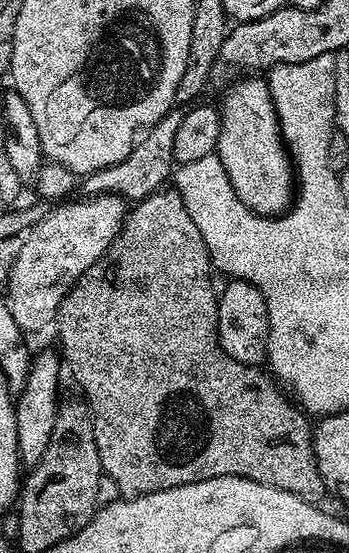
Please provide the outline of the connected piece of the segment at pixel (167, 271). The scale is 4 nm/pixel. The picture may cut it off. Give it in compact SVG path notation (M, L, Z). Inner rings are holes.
M167 187L158 193L151 193L130 210L103 260L82 273L60 303L57 318L60 345L58 348L61 350L62 360L71 364L71 373L87 396L85 401L95 423L97 455L101 459L104 474L117 483L124 498L140 497L153 491L181 487L187 483L197 483L214 477L244 477L257 483L265 483L269 487L277 487L281 491L289 491L312 503L322 502L322 497L326 498L328 492L317 467L312 422L307 422L308 414L298 404L291 405L287 399L288 394L266 372L263 374L259 367L233 359L223 350L218 335L219 302L217 289L211 286L211 272L211 257L207 254L205 239L201 239L201 231L197 231L197 223L189 219L189 211L185 211L181 195L175 192L174 188Z

